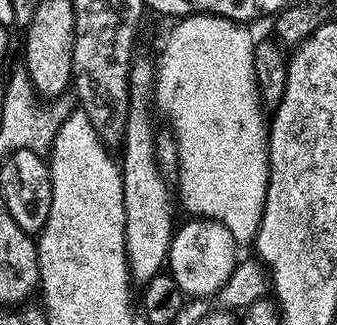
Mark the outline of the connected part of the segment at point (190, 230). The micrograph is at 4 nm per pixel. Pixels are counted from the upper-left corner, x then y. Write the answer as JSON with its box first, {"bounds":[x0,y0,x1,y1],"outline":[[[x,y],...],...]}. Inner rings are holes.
{"bounds":[167,218,238,298],"outline":[[[188,218],[172,234],[172,245],[168,251],[167,271],[178,282],[178,286],[188,298],[215,297],[220,288],[230,278],[238,263],[236,239],[226,230],[224,224],[216,220]]]}

